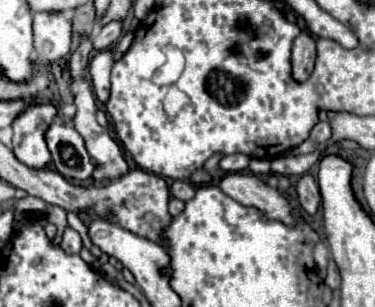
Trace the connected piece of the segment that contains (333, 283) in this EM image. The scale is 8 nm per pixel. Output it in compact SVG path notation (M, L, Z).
M332 260L328 262L328 274L326 274L326 278L324 278L324 284L330 286L332 290L340 286L340 274L338 274L338 268L336 268L336 264L334 264Z

